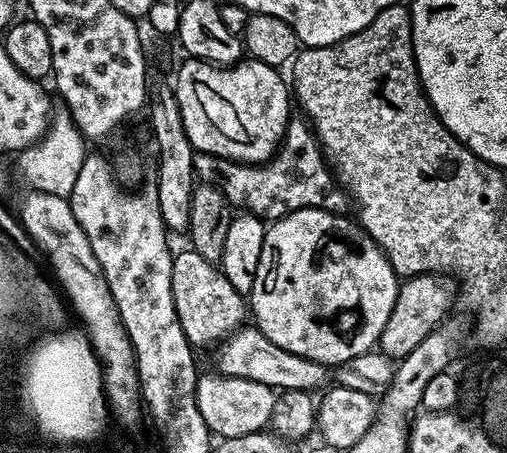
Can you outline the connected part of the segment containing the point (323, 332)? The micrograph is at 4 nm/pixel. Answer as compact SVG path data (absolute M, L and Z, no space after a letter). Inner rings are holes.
M299 209L282 219L271 222L264 231L262 259L258 259L258 271L254 275L254 287L250 294L252 313L256 316L255 328L261 329L266 335L266 339L270 339L270 343L278 343L278 347L282 347L294 355L314 359L329 367L340 366L346 359L354 359L354 355L369 352L379 342L382 327L386 327L386 319L390 319L390 311L394 311L398 288L398 274L393 271L384 252L372 242L371 237L360 228L355 220L347 221L348 219L347 216L339 213L327 213L321 209Z

